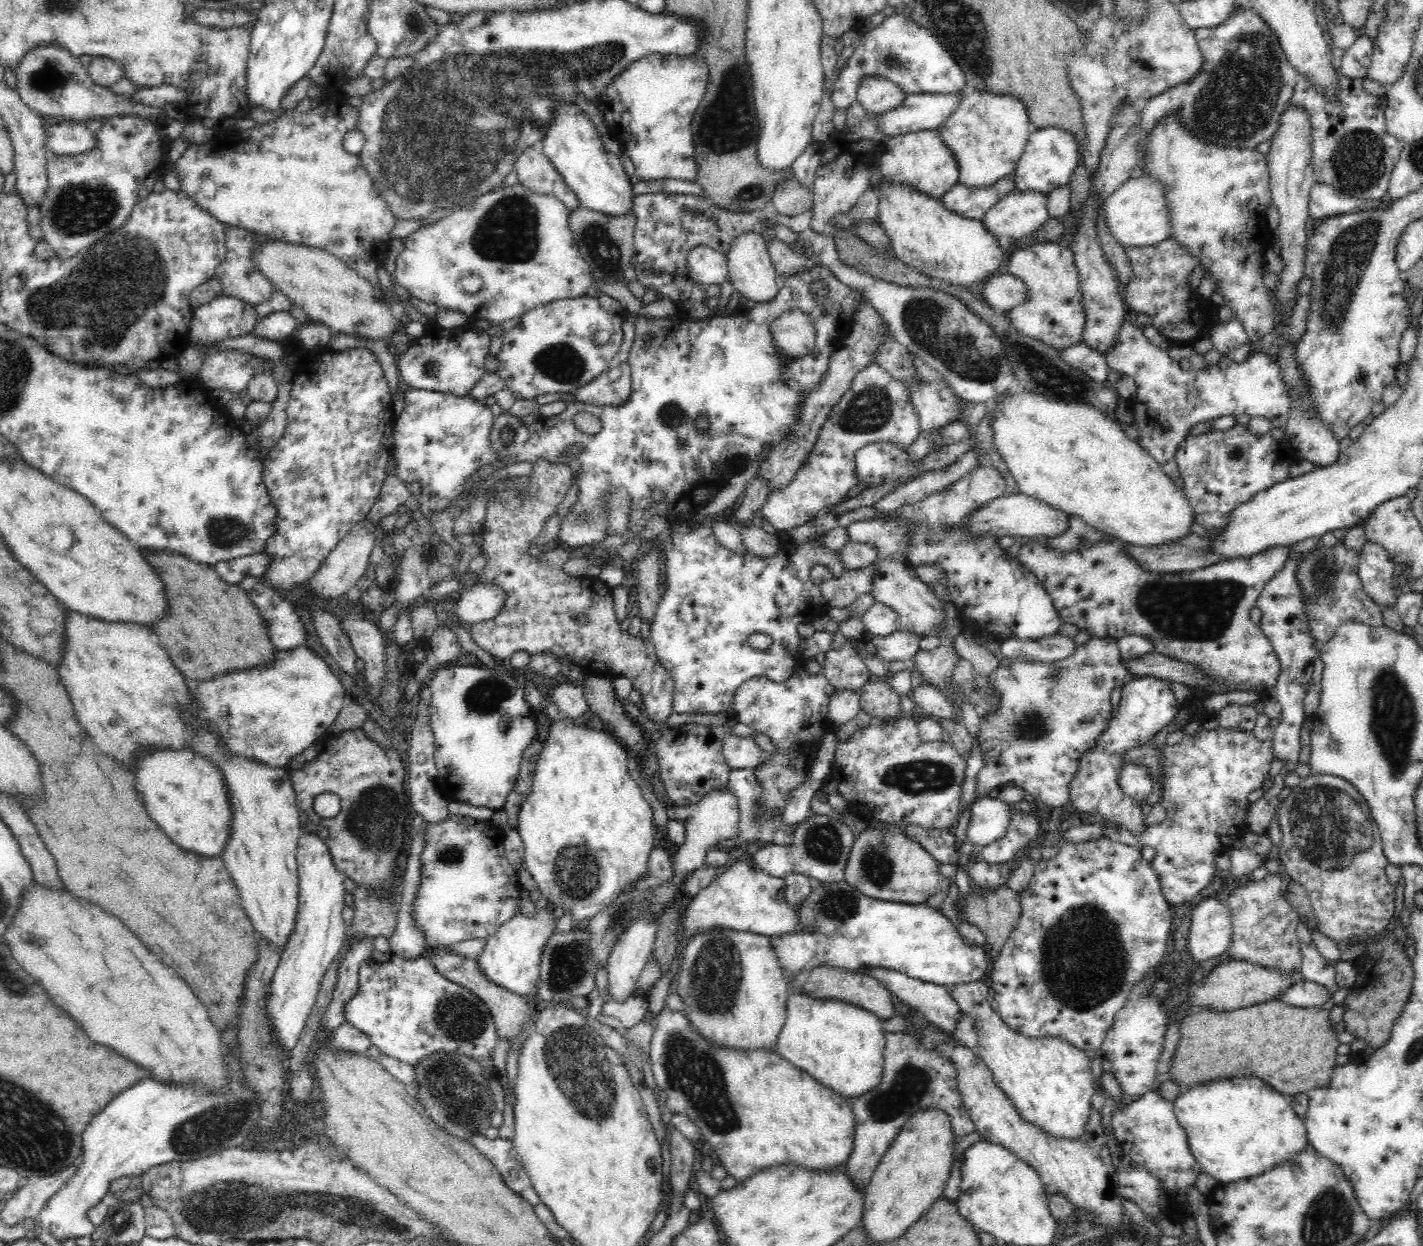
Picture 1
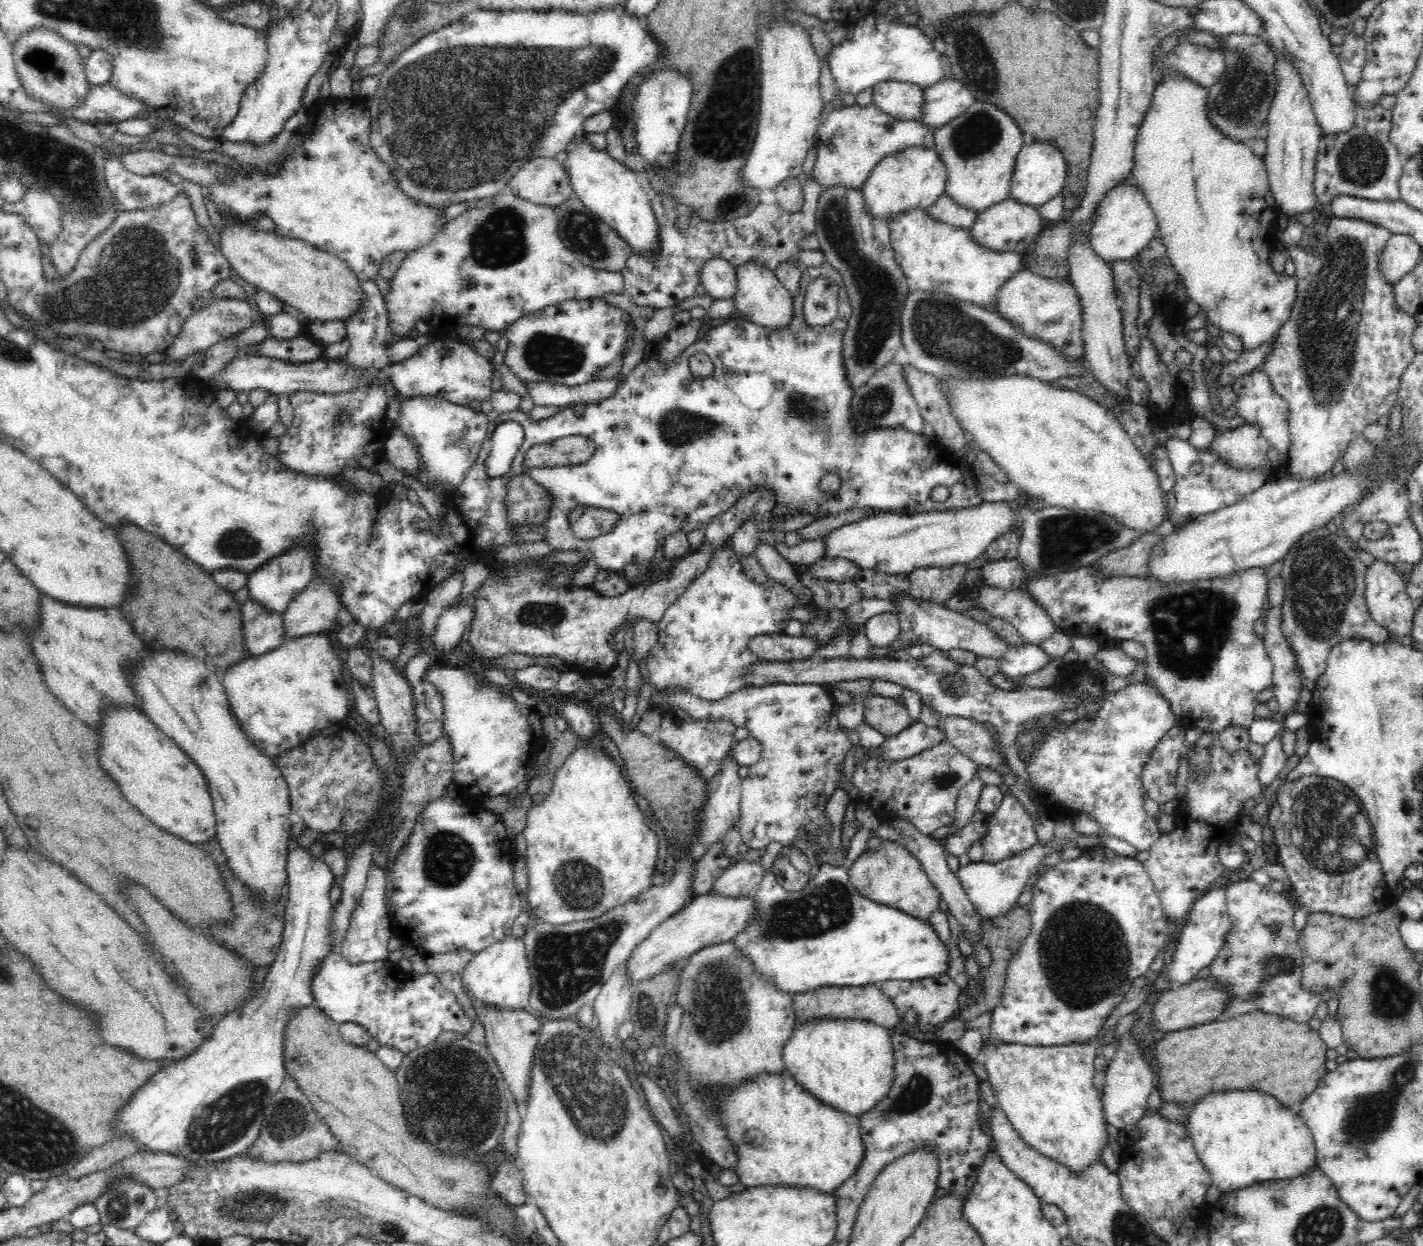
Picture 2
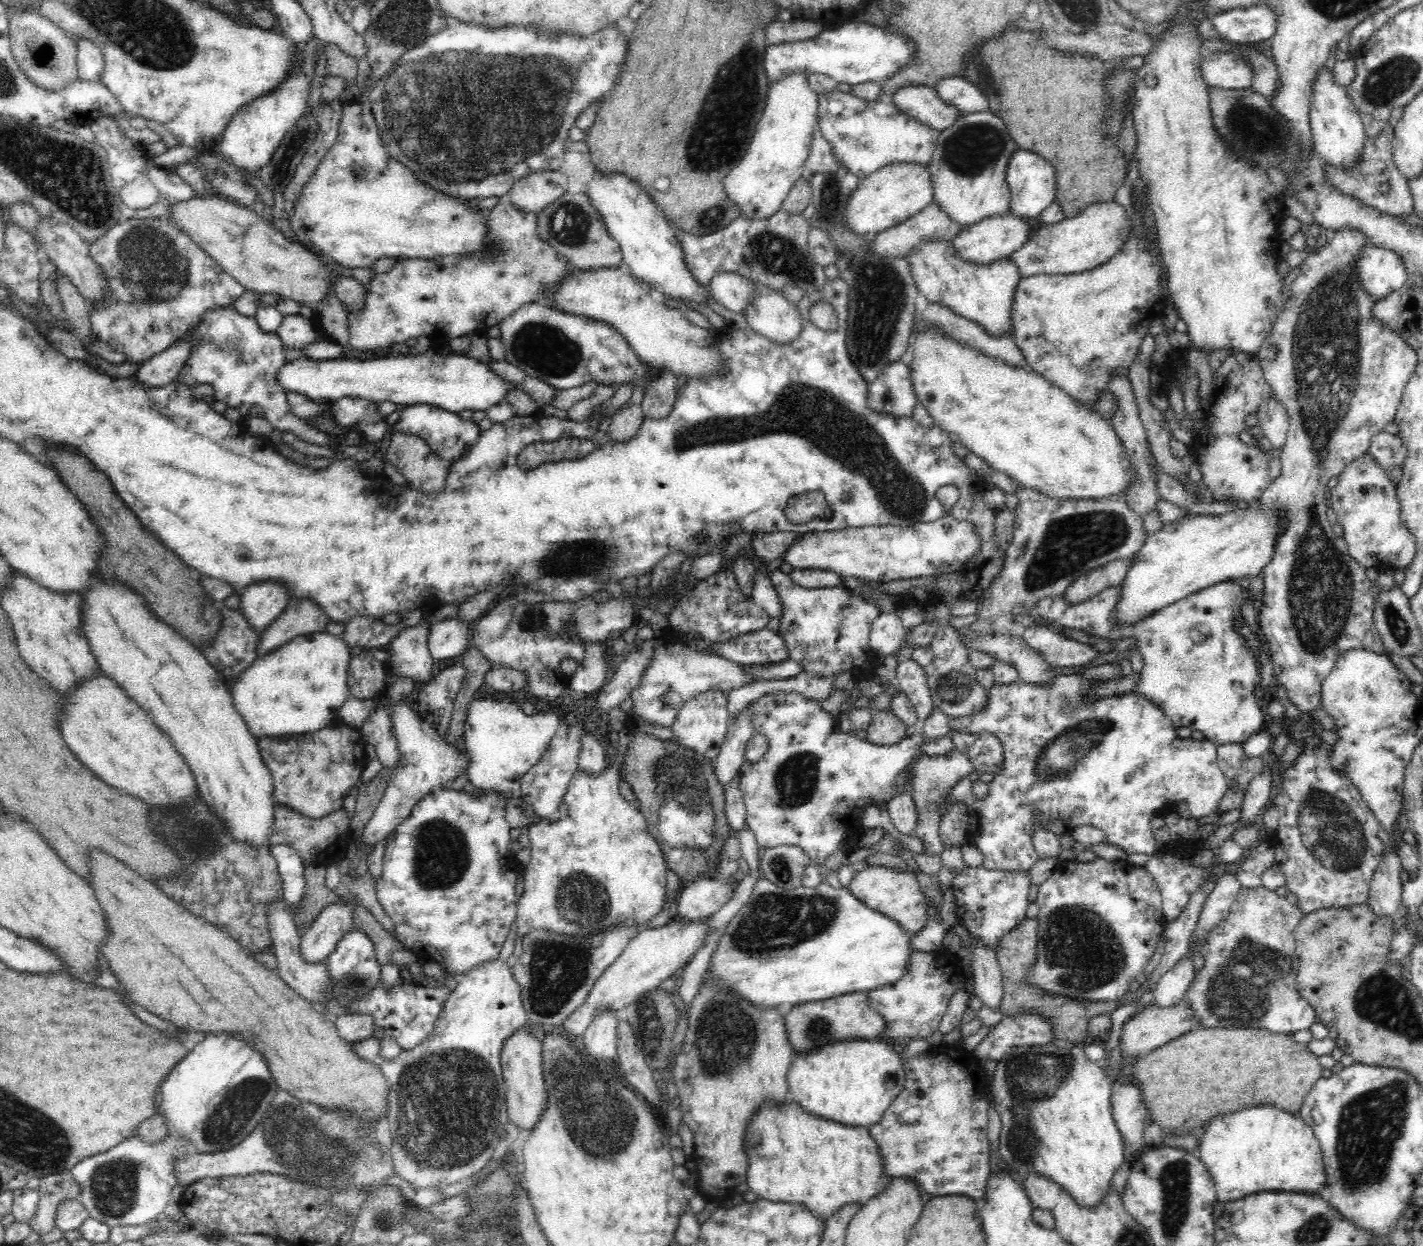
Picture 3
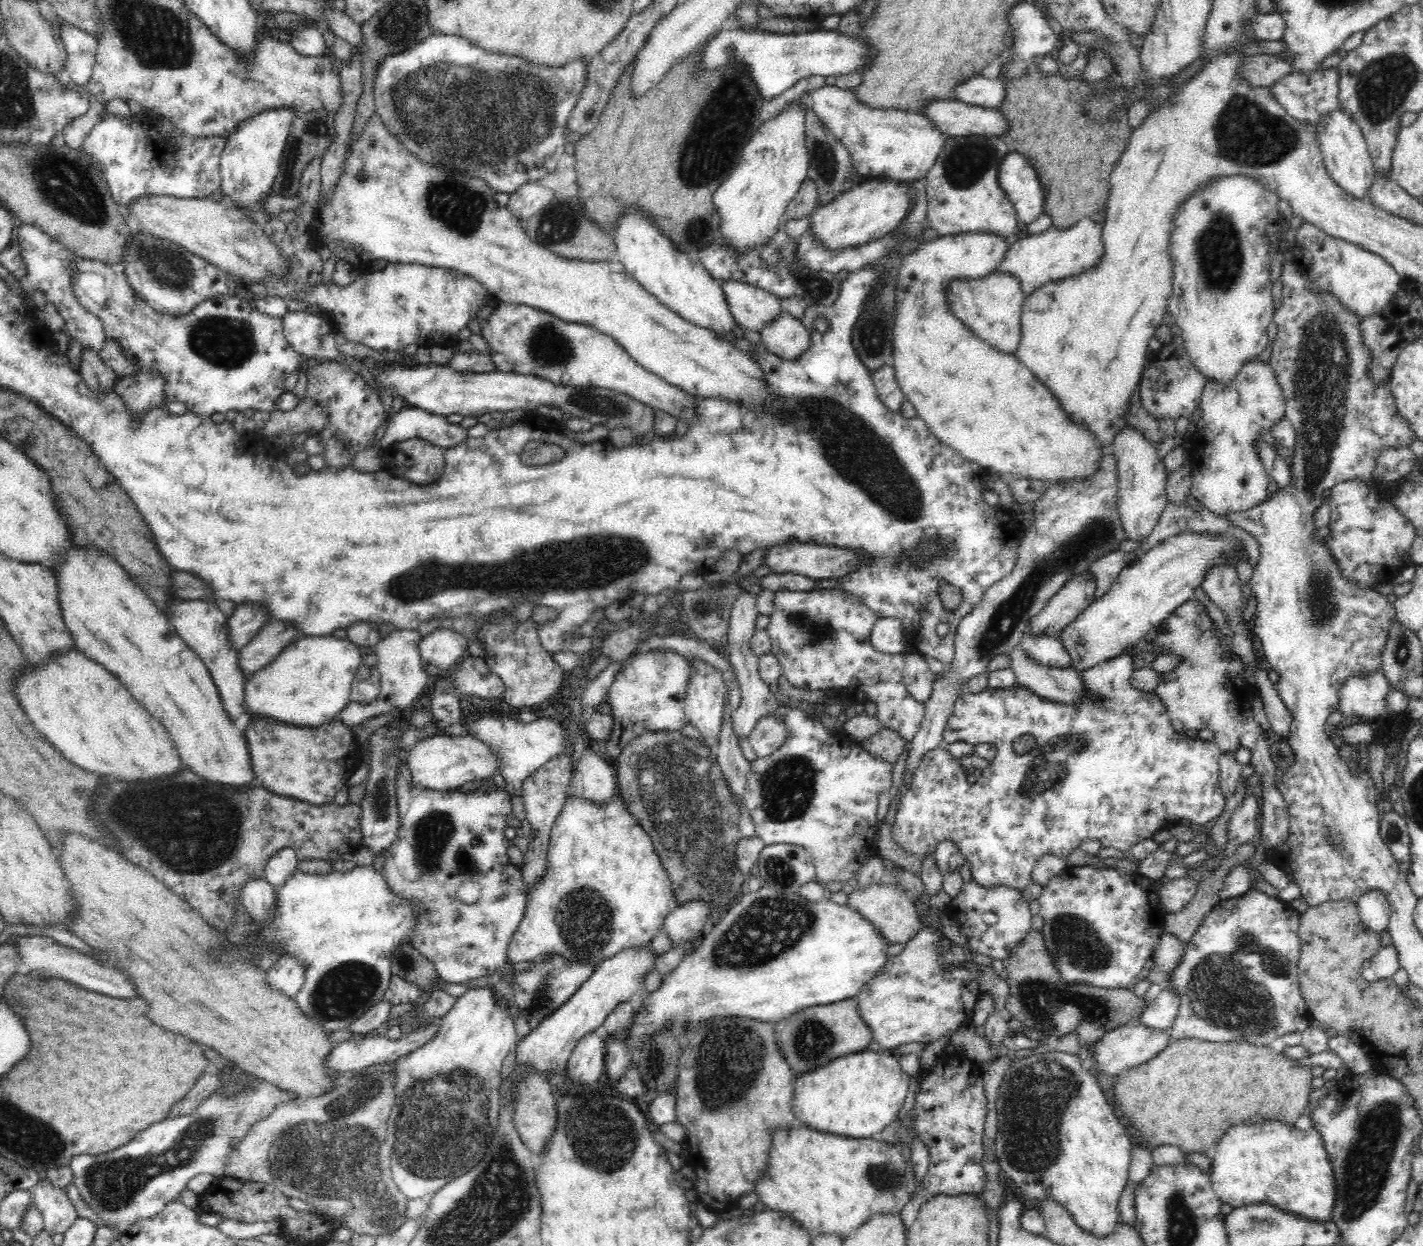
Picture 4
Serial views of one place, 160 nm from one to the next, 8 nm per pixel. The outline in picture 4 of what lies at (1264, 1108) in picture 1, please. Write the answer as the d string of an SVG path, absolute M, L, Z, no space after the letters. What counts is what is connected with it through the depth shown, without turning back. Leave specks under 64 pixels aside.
M1265 1120L1257 1125L1234 1125L1234 1128L1229 1128L1219 1143L1212 1148L1210 1157L1211 1185L1222 1203L1230 1204L1232 1208L1268 1203L1314 1223L1332 1221L1336 1202L1334 1171L1322 1135L1314 1127L1300 1131L1295 1125L1286 1125L1278 1120Z

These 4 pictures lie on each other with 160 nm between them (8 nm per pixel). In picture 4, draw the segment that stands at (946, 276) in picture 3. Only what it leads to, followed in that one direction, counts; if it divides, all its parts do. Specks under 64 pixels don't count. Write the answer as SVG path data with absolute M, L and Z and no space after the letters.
M998 272L979 280L954 280L946 290L946 301L954 316L990 347L1010 355L1018 352L1025 298L1016 277Z

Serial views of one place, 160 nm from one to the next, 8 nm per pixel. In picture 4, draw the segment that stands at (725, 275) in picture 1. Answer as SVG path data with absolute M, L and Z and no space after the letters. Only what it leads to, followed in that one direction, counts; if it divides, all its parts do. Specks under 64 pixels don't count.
M738 281L721 282L732 317L742 328L761 330L782 316L782 299L757 285Z

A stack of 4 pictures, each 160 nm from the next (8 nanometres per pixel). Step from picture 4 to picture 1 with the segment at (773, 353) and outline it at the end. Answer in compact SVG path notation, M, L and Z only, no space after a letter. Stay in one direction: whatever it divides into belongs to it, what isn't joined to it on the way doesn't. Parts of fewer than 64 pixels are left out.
M744 233L733 240L727 252L729 282L736 292L756 304L770 304L780 294L781 279L772 264L764 239L758 233Z

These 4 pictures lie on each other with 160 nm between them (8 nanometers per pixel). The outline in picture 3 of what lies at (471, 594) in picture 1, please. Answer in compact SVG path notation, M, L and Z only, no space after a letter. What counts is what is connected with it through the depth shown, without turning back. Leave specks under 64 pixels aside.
M451 618L429 625L428 651L435 662L462 656L470 646L467 624Z

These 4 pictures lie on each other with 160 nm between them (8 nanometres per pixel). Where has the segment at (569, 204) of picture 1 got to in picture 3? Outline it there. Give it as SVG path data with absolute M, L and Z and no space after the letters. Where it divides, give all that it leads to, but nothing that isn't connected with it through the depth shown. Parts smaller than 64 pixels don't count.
M560 171L527 174L514 183L507 194L516 209L536 215L567 189L566 176Z

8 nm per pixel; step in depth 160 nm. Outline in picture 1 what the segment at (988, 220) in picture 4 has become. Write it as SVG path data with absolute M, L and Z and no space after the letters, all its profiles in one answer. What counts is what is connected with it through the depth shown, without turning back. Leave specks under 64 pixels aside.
M967 90L957 110L936 131L958 163L957 183L977 189L992 186L1015 172L1032 128L1022 101L1010 95Z

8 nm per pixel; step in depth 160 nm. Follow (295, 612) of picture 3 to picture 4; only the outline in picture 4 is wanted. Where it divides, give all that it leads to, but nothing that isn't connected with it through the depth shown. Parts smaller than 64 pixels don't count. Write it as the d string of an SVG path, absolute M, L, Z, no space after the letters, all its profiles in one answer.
M272 621L266 623L258 634L241 648L238 653L238 669L247 681L254 673L271 663L285 646L296 638L296 631L286 623Z

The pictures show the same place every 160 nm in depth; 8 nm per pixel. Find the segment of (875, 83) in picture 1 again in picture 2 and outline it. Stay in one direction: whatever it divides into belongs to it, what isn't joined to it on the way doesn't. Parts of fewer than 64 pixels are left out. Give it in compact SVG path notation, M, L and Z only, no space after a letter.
M888 81L873 86L873 102L892 118L918 121L923 117L924 93L917 84Z

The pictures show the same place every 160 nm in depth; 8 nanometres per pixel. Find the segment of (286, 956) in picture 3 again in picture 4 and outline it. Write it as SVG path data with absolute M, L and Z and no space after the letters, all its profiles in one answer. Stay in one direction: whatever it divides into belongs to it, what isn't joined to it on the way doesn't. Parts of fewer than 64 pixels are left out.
M263 877L254 878L245 882L241 889L240 901L253 920L266 920L270 918L272 910L276 908L275 889Z

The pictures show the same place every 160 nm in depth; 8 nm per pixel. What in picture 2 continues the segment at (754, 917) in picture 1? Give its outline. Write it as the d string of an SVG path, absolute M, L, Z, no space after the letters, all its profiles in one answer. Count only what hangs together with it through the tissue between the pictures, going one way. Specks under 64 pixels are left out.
M716 894L716 896L692 896L689 902L675 915L659 924L640 942L636 944L630 956L626 958L624 973L630 985L636 986L653 976L663 973L668 967L680 960L688 960L695 952L732 941L732 938L742 932L748 922L758 914L752 905L752 898L744 896L729 900Z

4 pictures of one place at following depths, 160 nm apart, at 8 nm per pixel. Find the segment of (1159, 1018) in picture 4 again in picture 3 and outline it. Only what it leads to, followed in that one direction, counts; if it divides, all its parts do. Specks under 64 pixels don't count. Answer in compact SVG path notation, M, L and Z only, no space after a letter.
M1182 957L1166 974L1160 977L1152 989L1154 1001L1151 1004L1162 1009L1175 1007L1184 1001L1186 991L1194 978L1192 960Z

